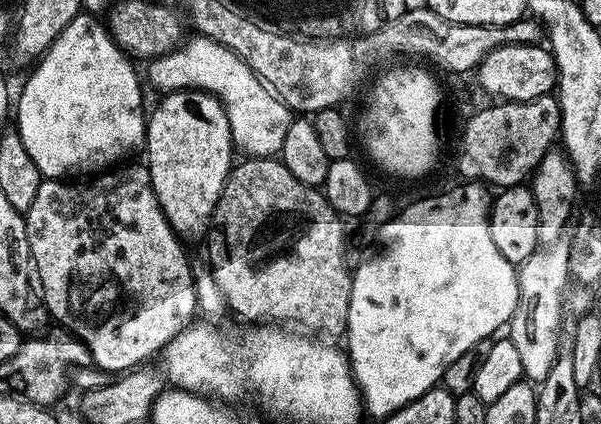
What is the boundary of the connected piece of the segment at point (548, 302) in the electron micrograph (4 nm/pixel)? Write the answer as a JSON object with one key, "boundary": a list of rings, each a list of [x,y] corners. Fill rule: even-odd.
{"boundary":[[[559,240],[543,245],[518,271],[518,306],[508,323],[508,336],[520,352],[523,375],[531,383],[541,384],[558,355],[558,341],[562,331],[562,301],[566,298],[566,285],[571,285],[570,243]]]}

